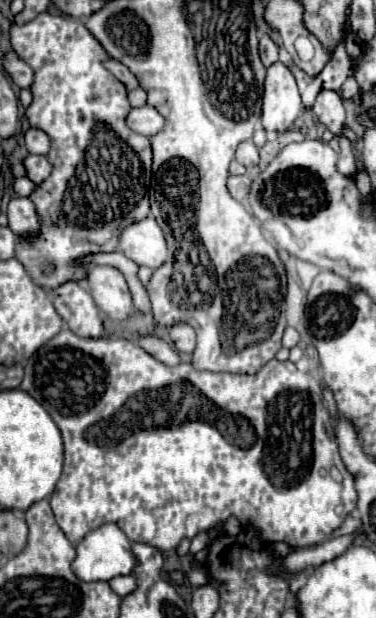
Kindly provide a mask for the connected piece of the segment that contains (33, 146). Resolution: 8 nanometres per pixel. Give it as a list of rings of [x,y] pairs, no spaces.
[[[30,128],[26,132],[26,148],[30,154],[48,154],[50,150],[50,138],[42,130]]]

